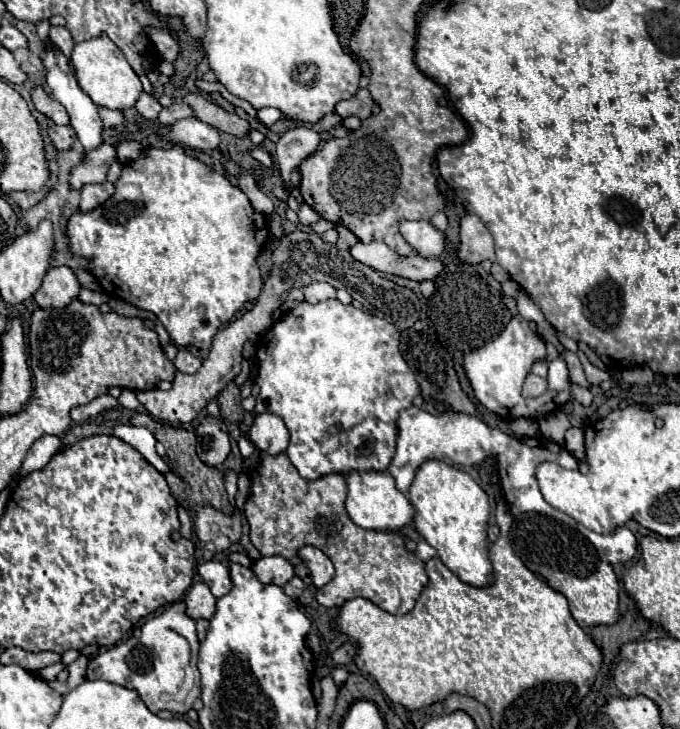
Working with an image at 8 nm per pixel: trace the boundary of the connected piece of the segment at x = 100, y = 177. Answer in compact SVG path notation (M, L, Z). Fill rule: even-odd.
M101 144L93 152L87 152L85 158L71 168L69 186L73 190L81 190L85 184L103 182L113 158L115 158L115 146L109 144Z

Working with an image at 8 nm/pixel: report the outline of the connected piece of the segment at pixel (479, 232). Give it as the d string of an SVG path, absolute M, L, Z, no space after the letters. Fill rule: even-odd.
M467 214L459 220L457 258L463 264L483 264L485 260L495 262L493 238L477 216Z

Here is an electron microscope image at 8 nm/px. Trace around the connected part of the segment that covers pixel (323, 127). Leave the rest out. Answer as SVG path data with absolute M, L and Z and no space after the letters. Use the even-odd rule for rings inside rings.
M327 114L327 116L323 116L319 122L315 122L315 124L307 124L307 126L313 128L315 132L331 132L339 122L341 122L341 118L339 118L337 114Z

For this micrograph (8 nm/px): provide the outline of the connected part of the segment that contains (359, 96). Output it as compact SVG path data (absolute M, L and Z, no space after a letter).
M361 88L355 96L351 96L349 100L341 100L337 106L335 106L335 112L345 118L349 114L355 114L359 116L361 120L363 118L369 118L371 116L371 110L373 110L373 98L369 94L369 90Z

